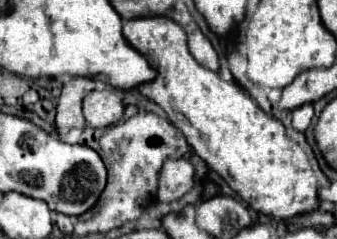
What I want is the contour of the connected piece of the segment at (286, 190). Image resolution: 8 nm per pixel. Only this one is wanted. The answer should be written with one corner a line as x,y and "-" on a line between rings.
139,17
123,23
123,35
127,43
147,57
149,65
157,71
153,83
139,85
137,91
147,99
155,101
187,137
193,151
215,171
227,185
257,213
265,213
277,219
289,219
293,215
303,215
319,205
319,185
313,175
311,163
299,143
285,135
285,127
279,119
265,113
249,93
239,85
223,81
217,71
201,67
197,59
187,49
187,33
179,23
169,17

